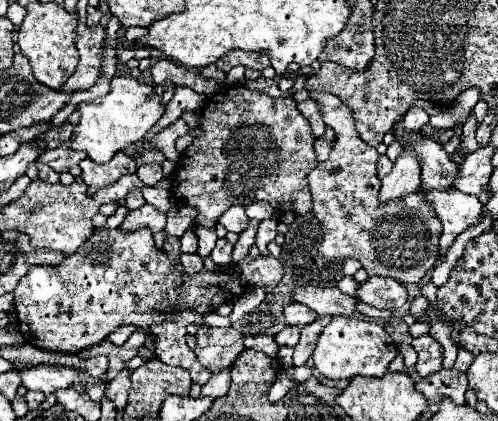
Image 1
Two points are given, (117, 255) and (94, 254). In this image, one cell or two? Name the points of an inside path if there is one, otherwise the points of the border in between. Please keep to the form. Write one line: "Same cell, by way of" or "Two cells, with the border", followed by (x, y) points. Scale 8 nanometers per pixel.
Same cell, by way of (106, 254)

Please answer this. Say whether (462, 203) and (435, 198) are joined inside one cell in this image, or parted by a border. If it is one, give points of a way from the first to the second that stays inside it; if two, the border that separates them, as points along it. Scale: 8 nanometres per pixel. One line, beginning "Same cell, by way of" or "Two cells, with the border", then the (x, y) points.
Same cell, by way of (449, 200)

